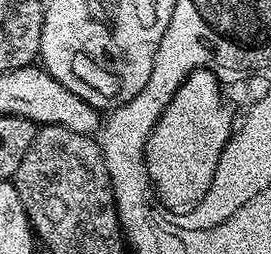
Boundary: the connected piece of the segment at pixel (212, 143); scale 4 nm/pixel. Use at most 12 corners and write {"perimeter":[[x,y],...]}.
{"perimeter":[[212,66],[177,82],[142,148],[170,206],[200,198],[230,114]]}

